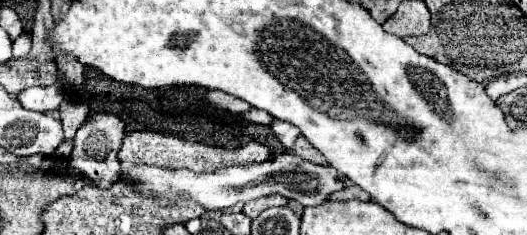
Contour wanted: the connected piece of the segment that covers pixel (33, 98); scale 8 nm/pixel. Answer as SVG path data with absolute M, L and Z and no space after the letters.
M29 87L17 95L19 103L31 111L55 111L63 101L57 87Z

